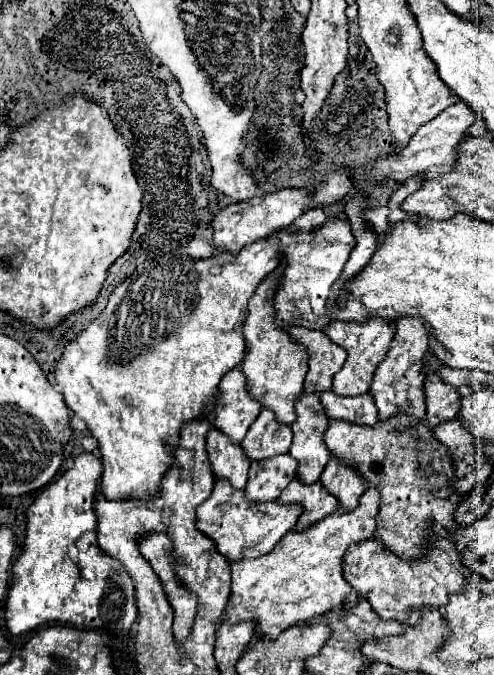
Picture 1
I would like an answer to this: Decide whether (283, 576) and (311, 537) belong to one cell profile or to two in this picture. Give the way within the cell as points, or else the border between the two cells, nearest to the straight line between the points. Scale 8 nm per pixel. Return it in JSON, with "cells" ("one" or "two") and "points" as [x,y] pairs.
{"cells":"one","points":[[299,561],[313,548]]}

